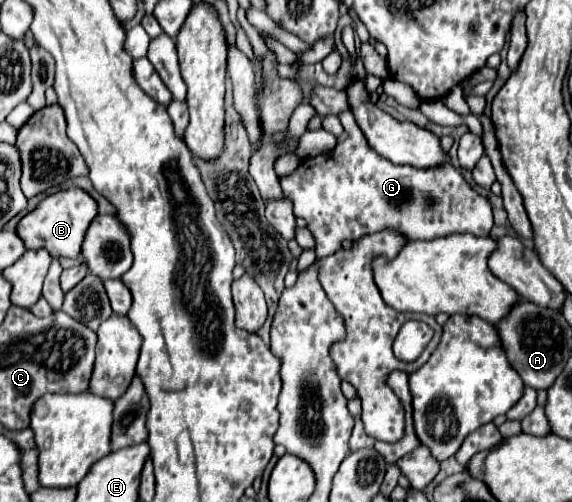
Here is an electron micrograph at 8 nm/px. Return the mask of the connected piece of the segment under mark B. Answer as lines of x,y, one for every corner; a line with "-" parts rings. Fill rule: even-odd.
72,186
52,196
46,196
30,214
26,214
18,224
18,236
24,240
26,248
46,248
54,258
76,258
80,254
84,234
96,214
96,200
82,188

